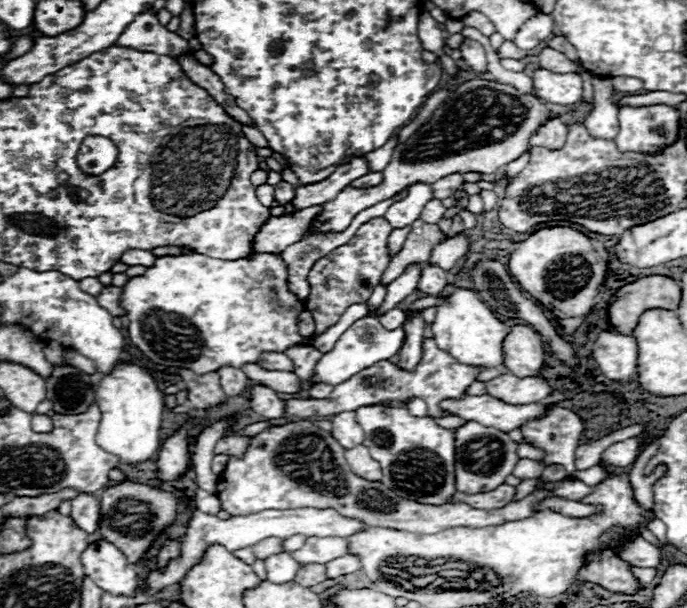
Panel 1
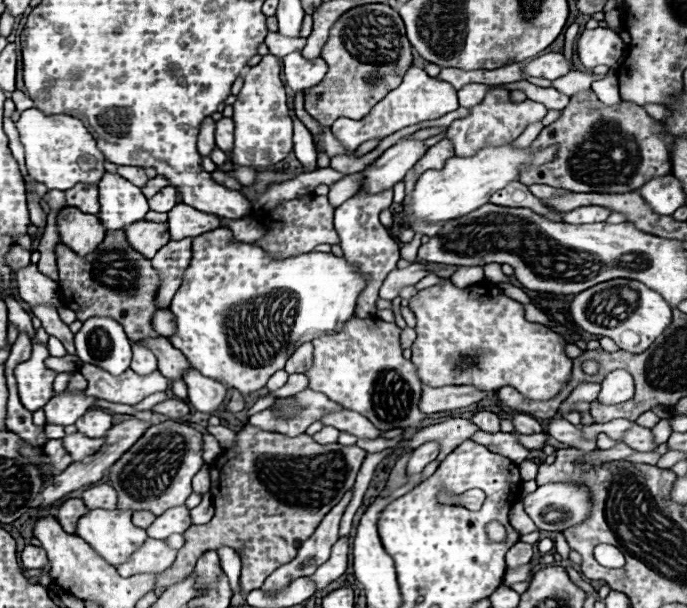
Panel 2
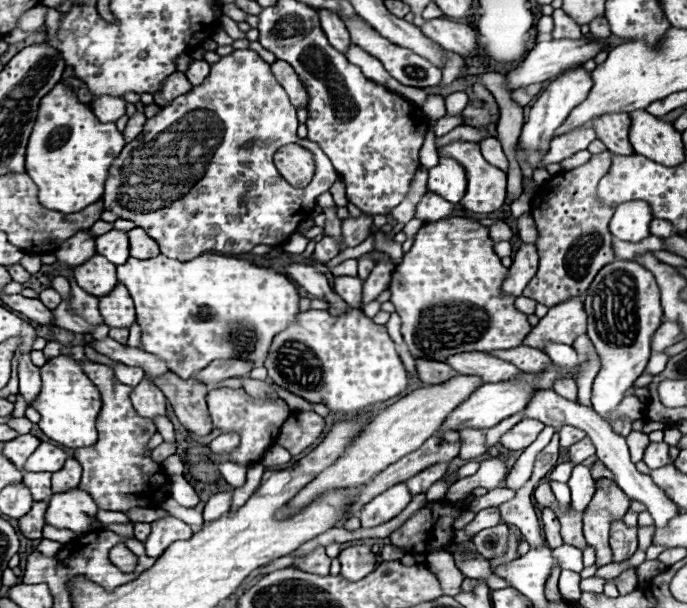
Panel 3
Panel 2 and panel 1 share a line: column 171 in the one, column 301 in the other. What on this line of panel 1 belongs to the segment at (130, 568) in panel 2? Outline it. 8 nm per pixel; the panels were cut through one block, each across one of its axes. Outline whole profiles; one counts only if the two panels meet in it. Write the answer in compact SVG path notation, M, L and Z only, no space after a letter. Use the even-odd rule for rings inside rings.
M328 536L328 538L308 538L300 550L292 552L292 558L300 566L304 566L304 564L326 564L344 554L346 554L346 540Z

